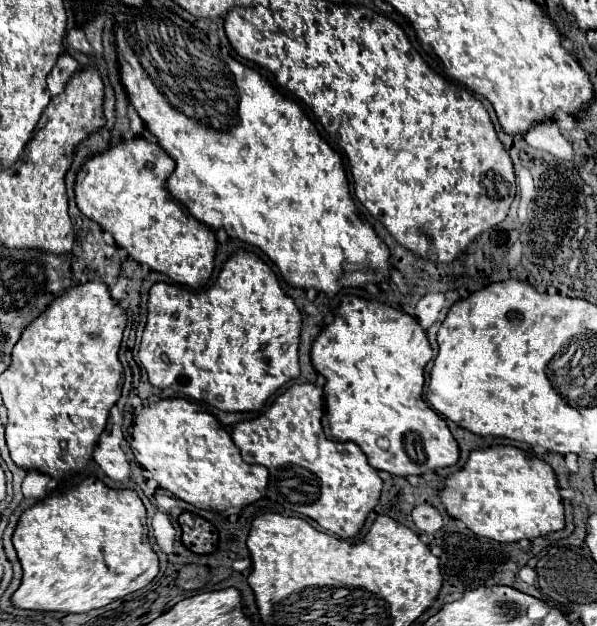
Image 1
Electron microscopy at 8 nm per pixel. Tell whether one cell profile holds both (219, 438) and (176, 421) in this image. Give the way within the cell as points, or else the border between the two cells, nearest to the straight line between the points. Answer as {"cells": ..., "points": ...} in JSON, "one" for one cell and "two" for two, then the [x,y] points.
{"cells":"one","points":[[187,416]]}

